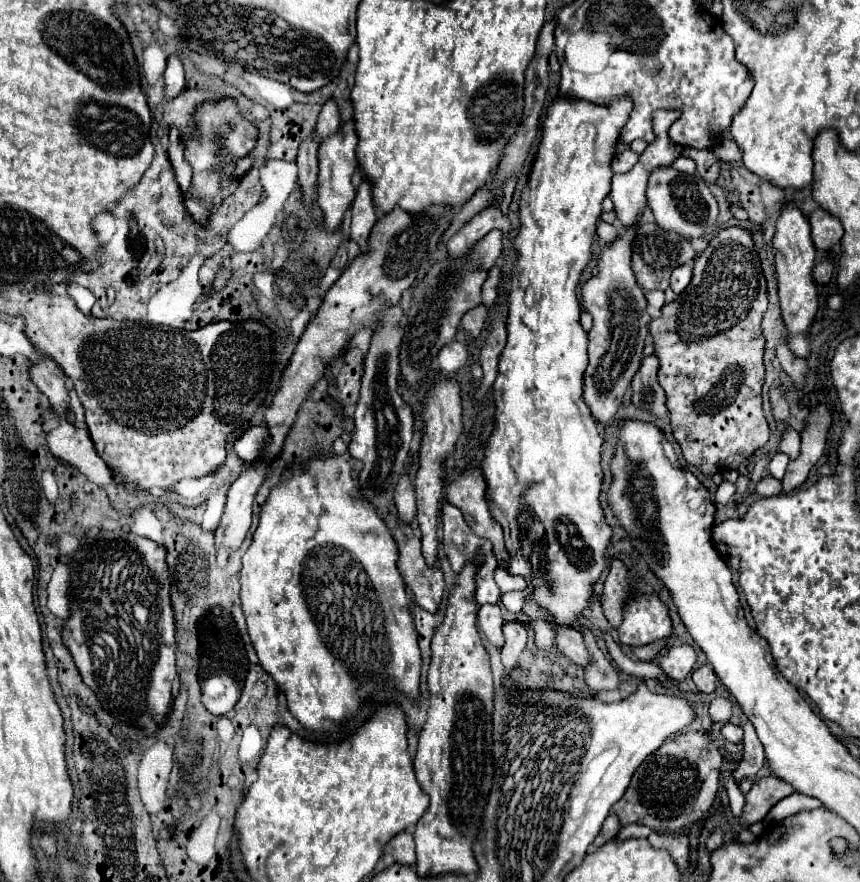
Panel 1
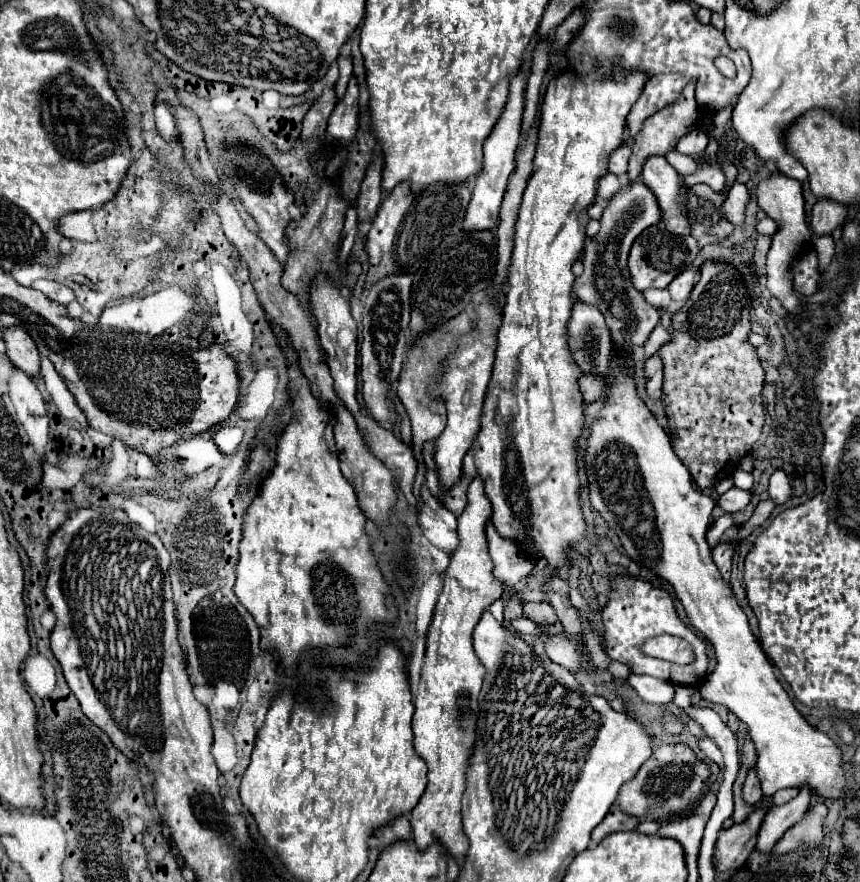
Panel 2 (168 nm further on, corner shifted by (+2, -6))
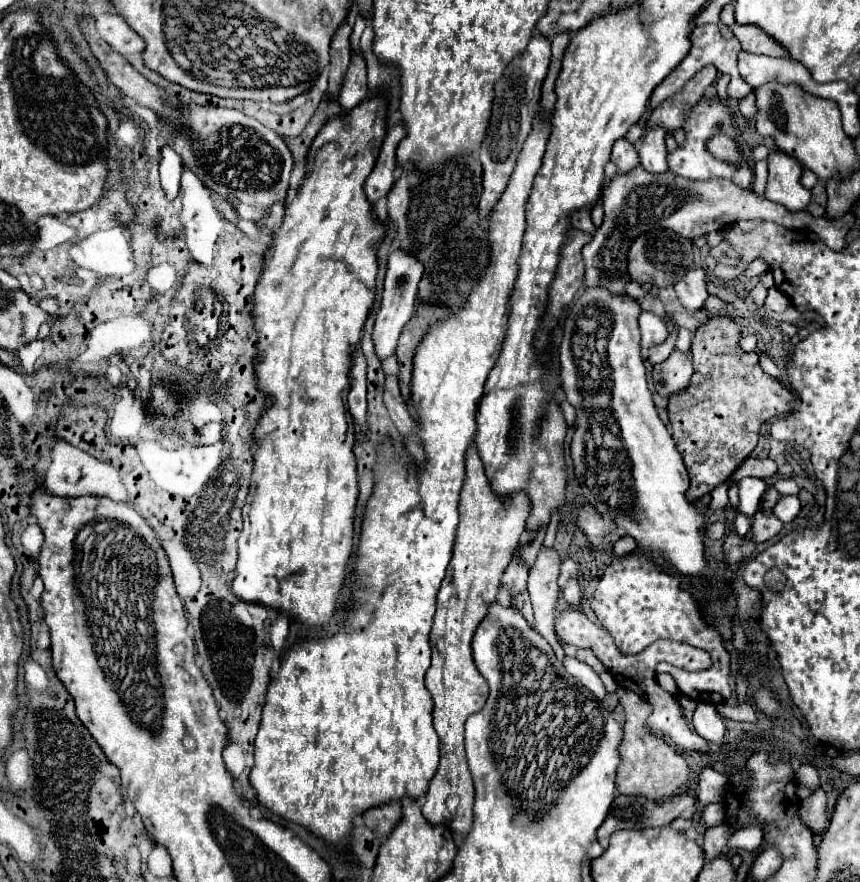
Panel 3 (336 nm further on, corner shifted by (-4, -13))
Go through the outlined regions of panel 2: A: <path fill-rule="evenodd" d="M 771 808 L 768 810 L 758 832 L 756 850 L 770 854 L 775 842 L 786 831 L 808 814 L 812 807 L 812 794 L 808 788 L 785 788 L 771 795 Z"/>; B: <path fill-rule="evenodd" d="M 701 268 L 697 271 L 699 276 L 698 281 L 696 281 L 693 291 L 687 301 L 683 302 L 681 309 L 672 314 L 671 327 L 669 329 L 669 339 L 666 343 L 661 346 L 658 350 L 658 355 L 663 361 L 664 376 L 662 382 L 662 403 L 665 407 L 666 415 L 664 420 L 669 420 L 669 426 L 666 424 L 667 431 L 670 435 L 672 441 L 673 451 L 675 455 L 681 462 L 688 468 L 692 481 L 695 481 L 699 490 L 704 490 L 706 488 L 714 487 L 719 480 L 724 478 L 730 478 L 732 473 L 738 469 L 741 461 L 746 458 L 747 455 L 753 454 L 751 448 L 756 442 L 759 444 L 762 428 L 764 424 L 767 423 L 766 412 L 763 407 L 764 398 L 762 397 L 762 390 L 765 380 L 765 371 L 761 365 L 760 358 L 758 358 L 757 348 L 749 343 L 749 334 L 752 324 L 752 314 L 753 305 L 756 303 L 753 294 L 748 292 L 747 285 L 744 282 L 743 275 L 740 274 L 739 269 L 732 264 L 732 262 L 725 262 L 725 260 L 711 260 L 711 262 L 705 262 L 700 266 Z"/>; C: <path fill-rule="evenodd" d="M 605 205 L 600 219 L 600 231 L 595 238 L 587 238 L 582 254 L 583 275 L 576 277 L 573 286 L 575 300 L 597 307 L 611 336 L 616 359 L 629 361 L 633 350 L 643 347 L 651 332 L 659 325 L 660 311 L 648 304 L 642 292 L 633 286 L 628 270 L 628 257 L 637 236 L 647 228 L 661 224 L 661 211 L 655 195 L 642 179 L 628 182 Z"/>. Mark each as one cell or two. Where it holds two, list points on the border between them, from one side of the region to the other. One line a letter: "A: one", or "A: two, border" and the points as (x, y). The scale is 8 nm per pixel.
A: two, border (799, 790), (787, 802), (771, 808)
B: one
C: one

